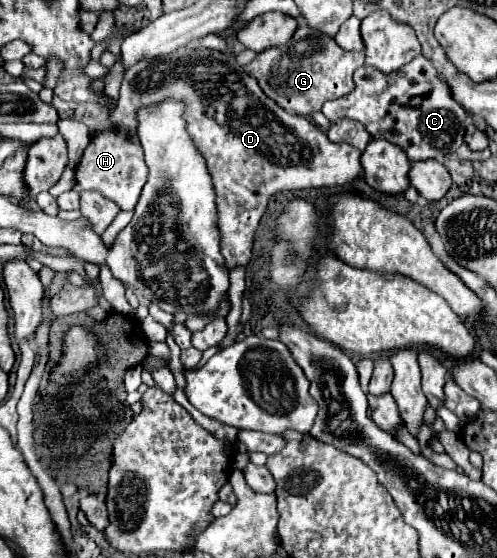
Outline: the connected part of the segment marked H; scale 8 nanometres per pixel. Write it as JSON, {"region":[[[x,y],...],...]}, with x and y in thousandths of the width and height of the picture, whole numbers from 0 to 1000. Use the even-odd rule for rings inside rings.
{"region":[[[213,231],[213,235],[197,235],[185,242],[185,253],[173,263],[173,271],[153,299],[149,342],[157,342],[157,346],[197,342],[213,357],[229,360],[241,375],[266,378],[274,371],[282,342],[294,328],[294,314],[298,314],[298,299],[290,292],[290,274],[286,274],[282,253],[274,246],[254,249],[245,238]]]}

